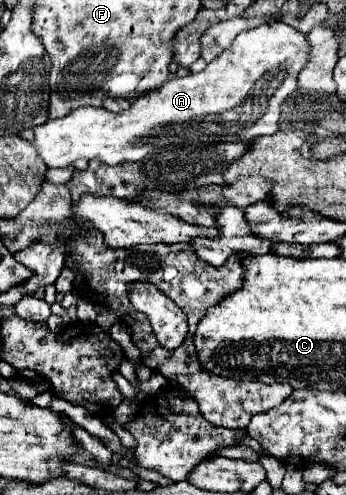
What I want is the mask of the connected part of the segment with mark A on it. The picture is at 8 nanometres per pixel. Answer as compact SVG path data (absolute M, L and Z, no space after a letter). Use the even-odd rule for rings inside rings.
M273 22L249 32L241 32L231 48L227 48L217 60L209 62L199 74L171 78L161 88L139 96L129 110L119 114L105 108L77 108L63 118L55 118L33 128L35 138L31 140L31 144L37 148L39 158L49 168L67 168L73 166L73 162L79 158L97 158L103 164L117 166L123 162L139 162L155 148L185 140L235 142L273 134L279 130L279 106L297 88L297 76L305 68L305 64L309 64L309 50L311 48L307 42L307 34L283 22Z

